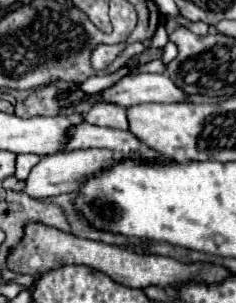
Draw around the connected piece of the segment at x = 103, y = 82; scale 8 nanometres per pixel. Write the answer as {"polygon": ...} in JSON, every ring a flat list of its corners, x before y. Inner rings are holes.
{"polygon":[[121,68,121,70,117,70,115,74,107,74,107,76,91,76,91,78,85,80,79,88,81,88,85,94,97,94,97,92,109,88,113,82,117,82,119,78,123,78,123,76,127,76,127,74,131,74,131,68]]}

